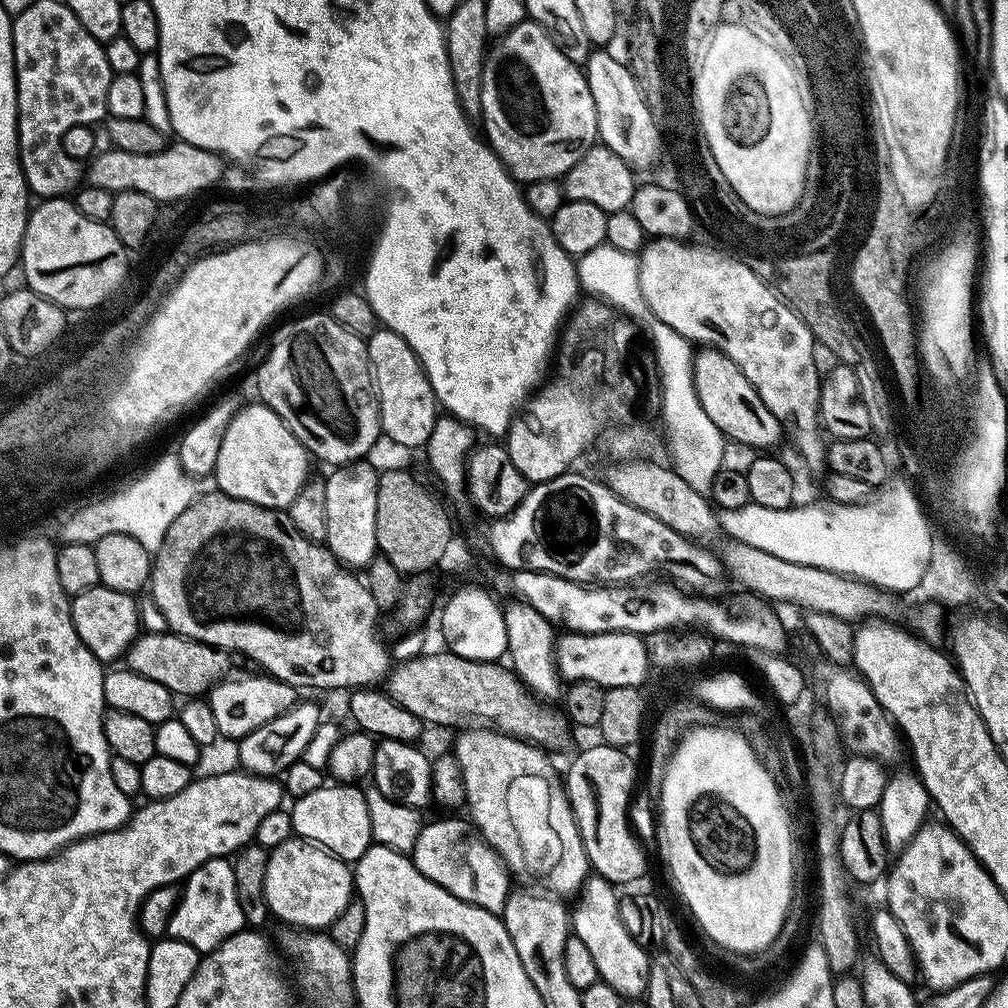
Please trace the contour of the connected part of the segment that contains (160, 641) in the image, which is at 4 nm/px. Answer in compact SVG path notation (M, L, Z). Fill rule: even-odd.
M163 631L141 633L125 653L125 665L132 672L142 674L143 677L151 678L154 682L166 686L174 696L196 698L207 693L218 678L218 675L216 676L218 662L210 656L211 651L199 641Z

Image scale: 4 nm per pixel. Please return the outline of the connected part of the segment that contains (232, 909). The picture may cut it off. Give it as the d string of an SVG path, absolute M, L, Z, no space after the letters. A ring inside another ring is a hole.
M221 858L208 860L187 877L180 902L168 923L167 935L173 940L194 946L196 952L207 954L244 927L242 906L238 906L238 890L234 886L232 860Z

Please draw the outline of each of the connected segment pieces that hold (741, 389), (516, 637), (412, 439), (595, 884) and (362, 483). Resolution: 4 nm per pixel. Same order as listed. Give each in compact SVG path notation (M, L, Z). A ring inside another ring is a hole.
M700 350L695 353L694 384L698 394L698 402L702 402L702 410L718 426L729 441L737 440L748 448L760 448L756 450L768 450L771 444L776 444L782 437L782 421L762 402L762 398L754 390L754 386L742 374L742 370L730 358L721 355L715 350Z
M515 603L510 608L503 609L508 639L506 656L507 659L512 659L510 667L520 677L520 681L532 696L544 702L559 701L562 696L562 677L556 666L558 636L552 633L555 632L554 625L528 604Z
M377 330L374 335L367 337L366 343L368 362L372 365L374 377L374 392L380 405L380 427L383 435L389 436L394 443L401 444L404 448L423 449L438 419L438 401L428 381L428 375L420 365L419 358L416 357L410 345L396 332Z
M598 874L589 875L579 889L580 905L571 913L570 928L582 942L586 942L590 955L594 957L594 966L598 966L600 980L614 986L622 998L628 996L643 997L648 991L649 953L630 934L626 934L626 926L622 926L620 917L620 896L609 880Z
M353 462L347 466L335 469L332 477L324 480L326 490L326 534L328 539L326 547L333 556L349 569L367 569L373 559L378 556L376 547L376 527L374 526L374 510L378 510L378 498L376 497L377 469L372 469L368 462Z

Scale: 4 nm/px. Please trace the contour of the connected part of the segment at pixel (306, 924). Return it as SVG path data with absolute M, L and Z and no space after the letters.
M293 838L282 842L268 853L266 866L266 902L269 913L284 924L293 924L296 928L308 930L328 930L332 923L346 910L354 900L354 872L345 861L339 860L333 852L315 844L313 840Z

